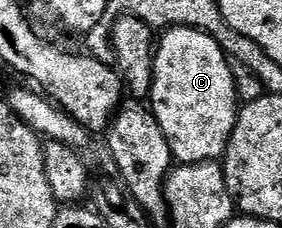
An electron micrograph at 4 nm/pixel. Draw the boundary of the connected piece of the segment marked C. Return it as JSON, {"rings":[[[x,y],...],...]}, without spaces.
{"rings":[[[167,28],[161,33],[154,49],[154,81],[150,87],[148,107],[156,122],[160,122],[160,130],[164,130],[164,138],[168,138],[170,153],[179,165],[218,162],[226,155],[240,111],[233,70],[222,47],[208,34],[195,28]]]}

